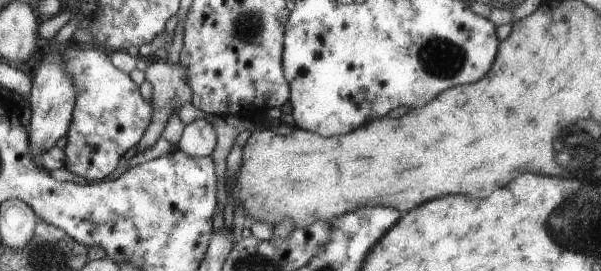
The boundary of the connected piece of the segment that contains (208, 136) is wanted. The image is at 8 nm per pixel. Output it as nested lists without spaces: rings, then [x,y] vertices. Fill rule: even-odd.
[[[199,118],[187,124],[178,147],[190,155],[204,157],[214,153],[216,141],[218,135],[212,123]]]

